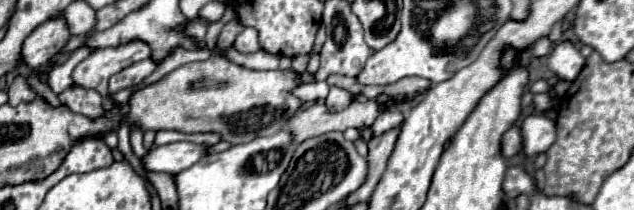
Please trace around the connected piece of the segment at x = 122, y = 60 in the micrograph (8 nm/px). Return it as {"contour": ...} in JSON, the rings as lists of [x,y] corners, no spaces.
{"contour":[[[139,39],[121,43],[117,47],[105,47],[91,53],[73,69],[73,81],[79,87],[95,89],[101,95],[107,95],[107,81],[117,71],[147,59],[151,55],[151,45]]]}

